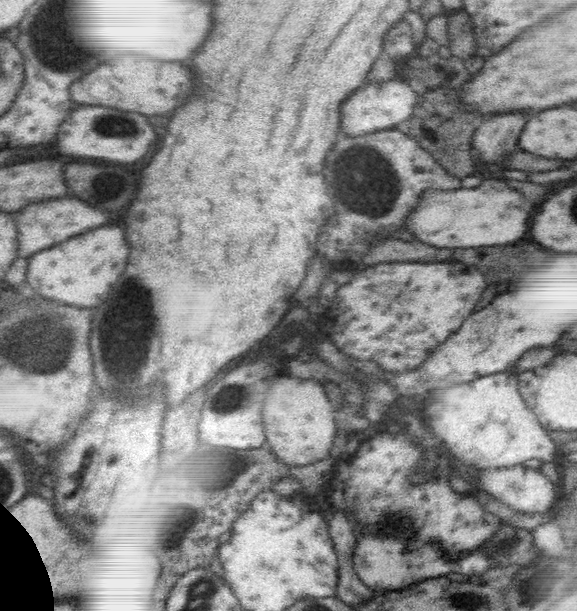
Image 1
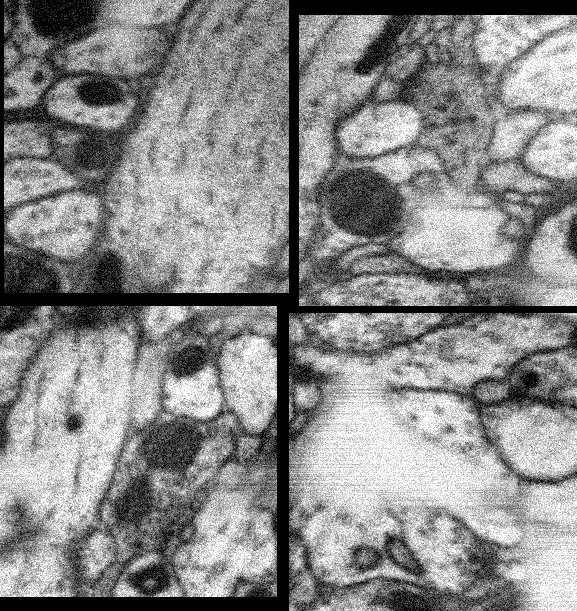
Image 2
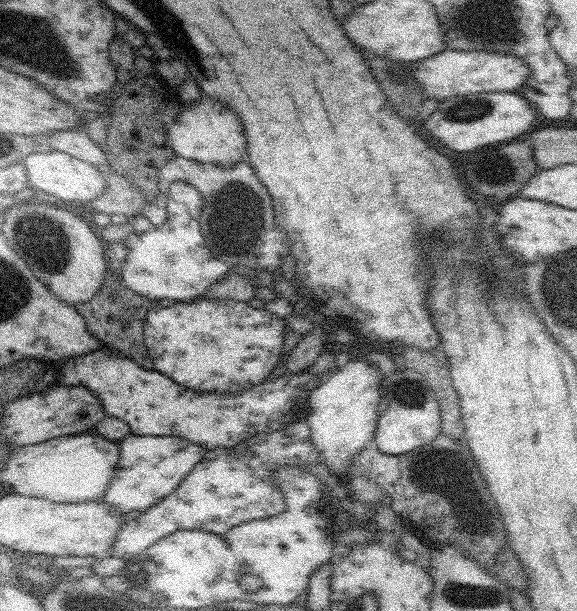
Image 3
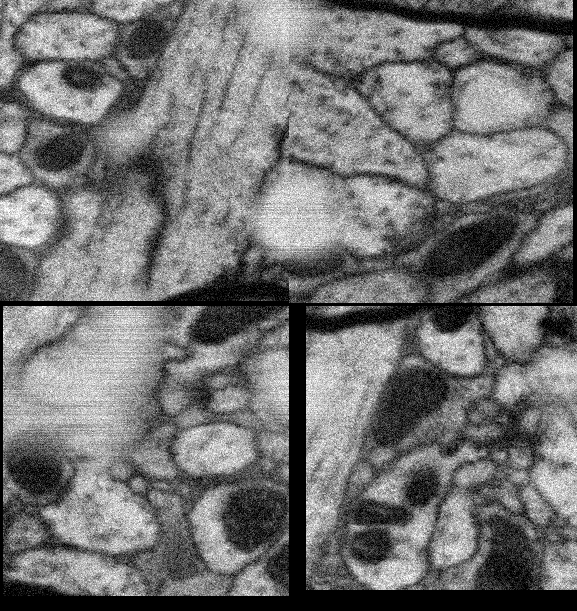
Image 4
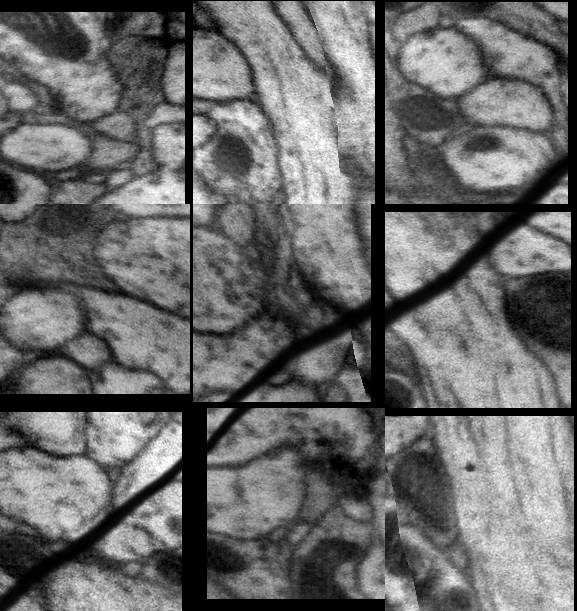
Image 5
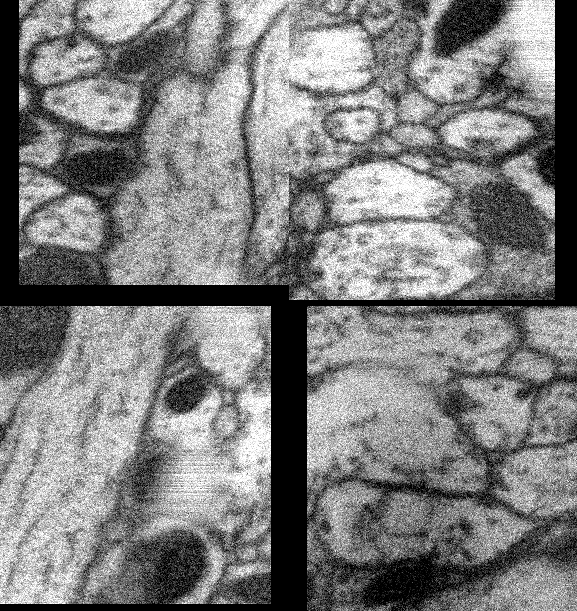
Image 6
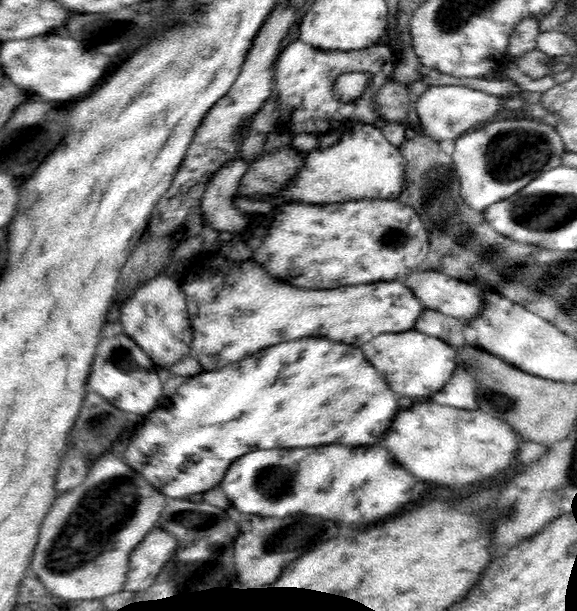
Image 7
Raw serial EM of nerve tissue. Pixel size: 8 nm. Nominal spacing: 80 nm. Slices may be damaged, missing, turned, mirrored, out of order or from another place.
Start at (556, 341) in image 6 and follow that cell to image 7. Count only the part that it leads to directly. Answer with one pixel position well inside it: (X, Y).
(436, 292)

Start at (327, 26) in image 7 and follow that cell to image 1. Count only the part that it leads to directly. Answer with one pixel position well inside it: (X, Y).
(375, 108)

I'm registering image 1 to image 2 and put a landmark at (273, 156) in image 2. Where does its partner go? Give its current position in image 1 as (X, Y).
(290, 165)

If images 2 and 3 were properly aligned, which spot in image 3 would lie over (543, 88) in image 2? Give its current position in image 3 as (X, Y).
(55, 122)

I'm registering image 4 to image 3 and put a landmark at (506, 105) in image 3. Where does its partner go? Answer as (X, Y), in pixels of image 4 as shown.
(48, 77)

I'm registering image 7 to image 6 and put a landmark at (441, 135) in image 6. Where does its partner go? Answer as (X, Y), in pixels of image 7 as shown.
(426, 108)

